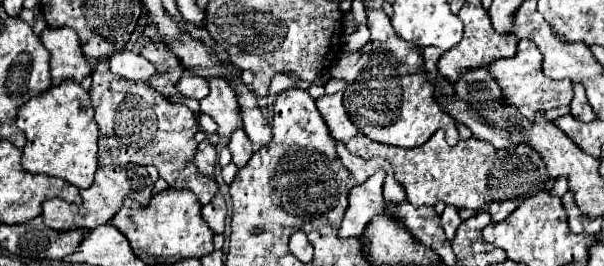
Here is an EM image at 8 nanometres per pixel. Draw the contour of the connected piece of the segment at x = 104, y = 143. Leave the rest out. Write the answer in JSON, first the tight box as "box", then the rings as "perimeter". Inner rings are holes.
{"box":[91,61,219,205],"perimeter":[[[99,61],[93,71],[91,103],[99,125],[99,165],[153,165],[171,189],[189,189],[201,205],[211,203],[219,185],[213,177],[199,173],[195,165],[195,133],[199,131],[195,113],[191,113],[185,105],[167,101],[167,97],[151,89],[147,83],[131,83],[113,75],[107,61]]]}

